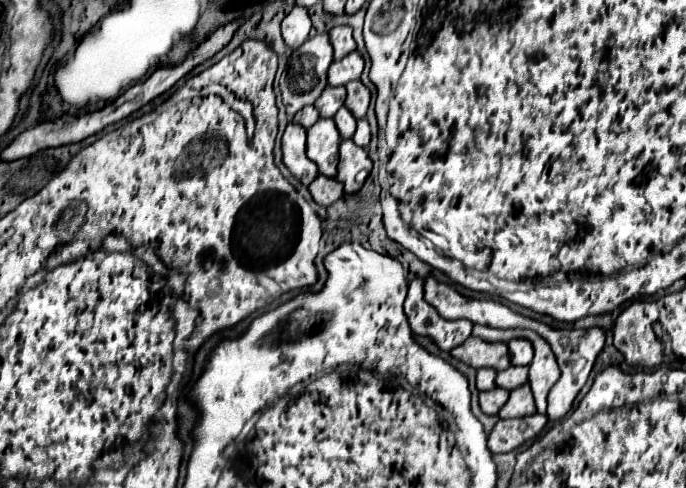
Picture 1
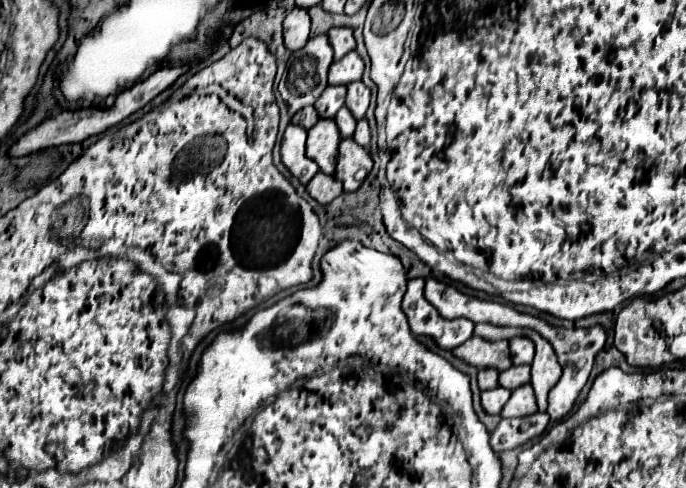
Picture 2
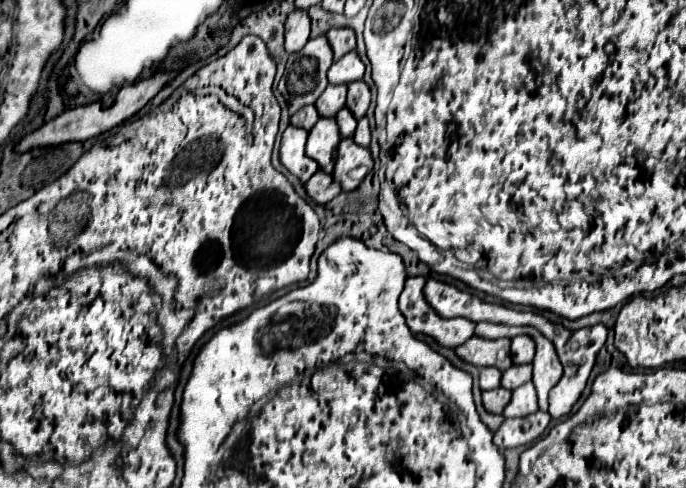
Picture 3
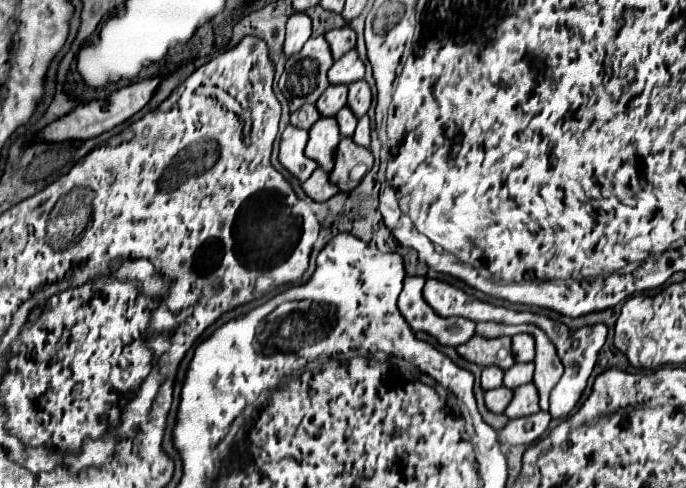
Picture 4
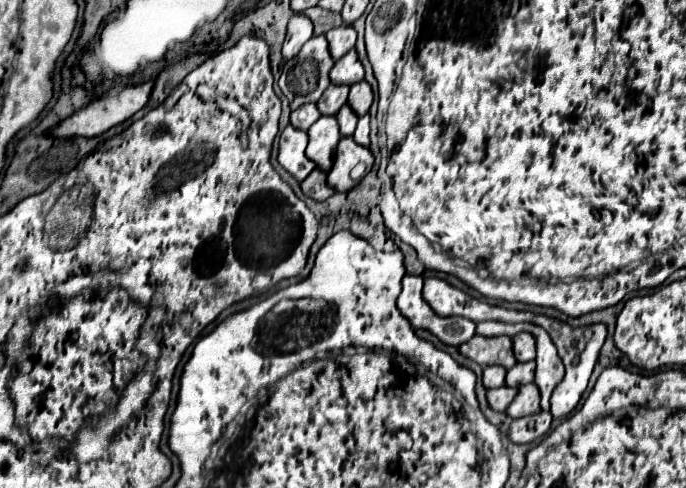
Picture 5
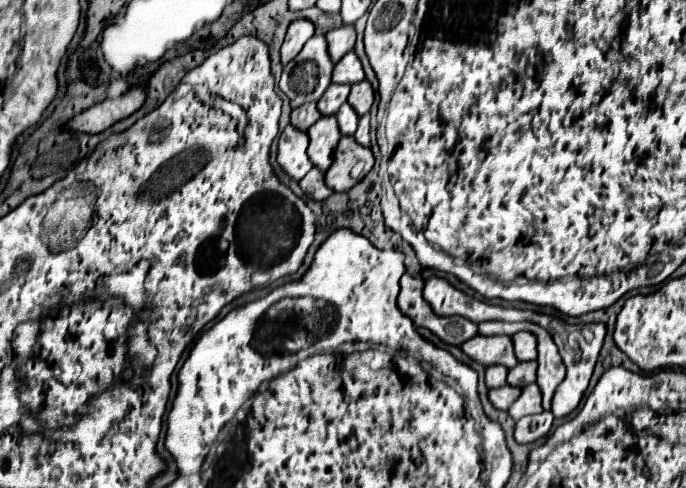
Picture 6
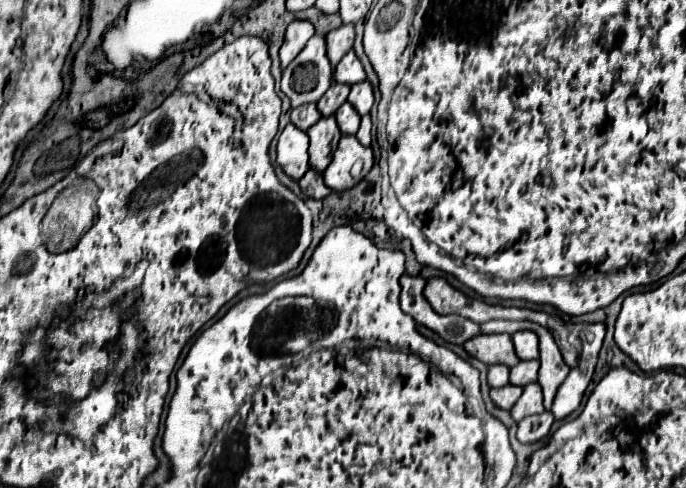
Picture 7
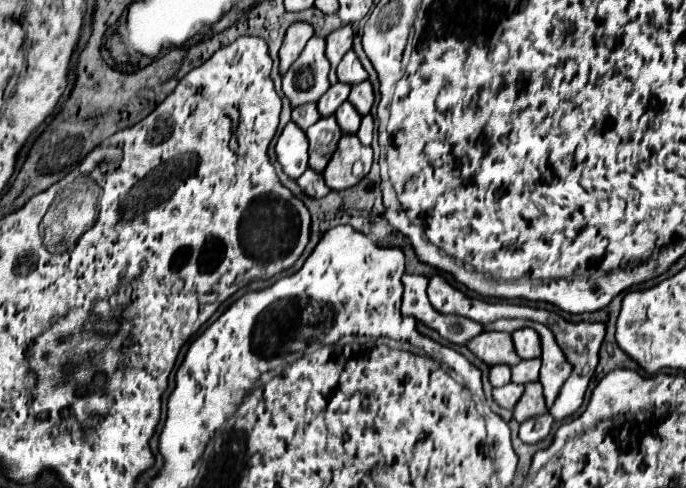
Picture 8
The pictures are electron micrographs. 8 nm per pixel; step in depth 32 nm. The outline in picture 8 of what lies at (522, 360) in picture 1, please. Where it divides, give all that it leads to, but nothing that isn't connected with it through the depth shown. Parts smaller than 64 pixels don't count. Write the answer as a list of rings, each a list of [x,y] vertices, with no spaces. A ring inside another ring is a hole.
[[[520,328],[512,334],[514,346],[516,346],[516,354],[524,360],[528,358],[540,358],[542,348],[540,348],[540,336],[536,330],[532,328]]]

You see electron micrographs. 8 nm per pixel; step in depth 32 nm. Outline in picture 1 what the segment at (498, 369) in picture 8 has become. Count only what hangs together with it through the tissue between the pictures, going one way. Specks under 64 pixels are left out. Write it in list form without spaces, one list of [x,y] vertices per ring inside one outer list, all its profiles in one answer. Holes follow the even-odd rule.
[[[480,368],[478,376],[476,376],[476,386],[478,386],[478,390],[492,390],[492,388],[496,388],[496,370]]]

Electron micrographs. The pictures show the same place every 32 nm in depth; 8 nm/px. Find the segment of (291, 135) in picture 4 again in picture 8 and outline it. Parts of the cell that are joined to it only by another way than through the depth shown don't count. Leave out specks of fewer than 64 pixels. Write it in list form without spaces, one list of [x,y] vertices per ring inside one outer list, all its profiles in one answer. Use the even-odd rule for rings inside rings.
[[[288,122],[276,142],[276,156],[290,178],[300,178],[308,168],[308,140],[304,130]]]

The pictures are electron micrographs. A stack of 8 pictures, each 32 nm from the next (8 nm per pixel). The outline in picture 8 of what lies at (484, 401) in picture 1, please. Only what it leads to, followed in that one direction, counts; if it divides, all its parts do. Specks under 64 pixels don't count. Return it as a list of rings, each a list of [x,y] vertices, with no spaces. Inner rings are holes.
[[[510,382],[510,384],[502,386],[502,388],[494,388],[494,392],[492,392],[492,394],[494,394],[494,400],[496,400],[502,408],[512,410],[512,408],[516,406],[516,402],[520,400],[522,392],[524,392],[524,386]]]

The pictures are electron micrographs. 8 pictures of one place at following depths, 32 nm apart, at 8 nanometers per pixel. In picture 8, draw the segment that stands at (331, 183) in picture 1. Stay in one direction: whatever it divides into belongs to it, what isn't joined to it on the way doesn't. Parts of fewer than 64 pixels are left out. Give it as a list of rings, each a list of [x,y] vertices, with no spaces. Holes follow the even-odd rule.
[[[306,170],[298,180],[298,186],[302,188],[302,192],[306,194],[306,196],[312,196],[312,198],[322,198],[322,196],[326,196],[330,190],[328,190],[328,186],[324,184],[324,178],[322,178],[322,174],[320,172],[314,172],[314,170]]]

